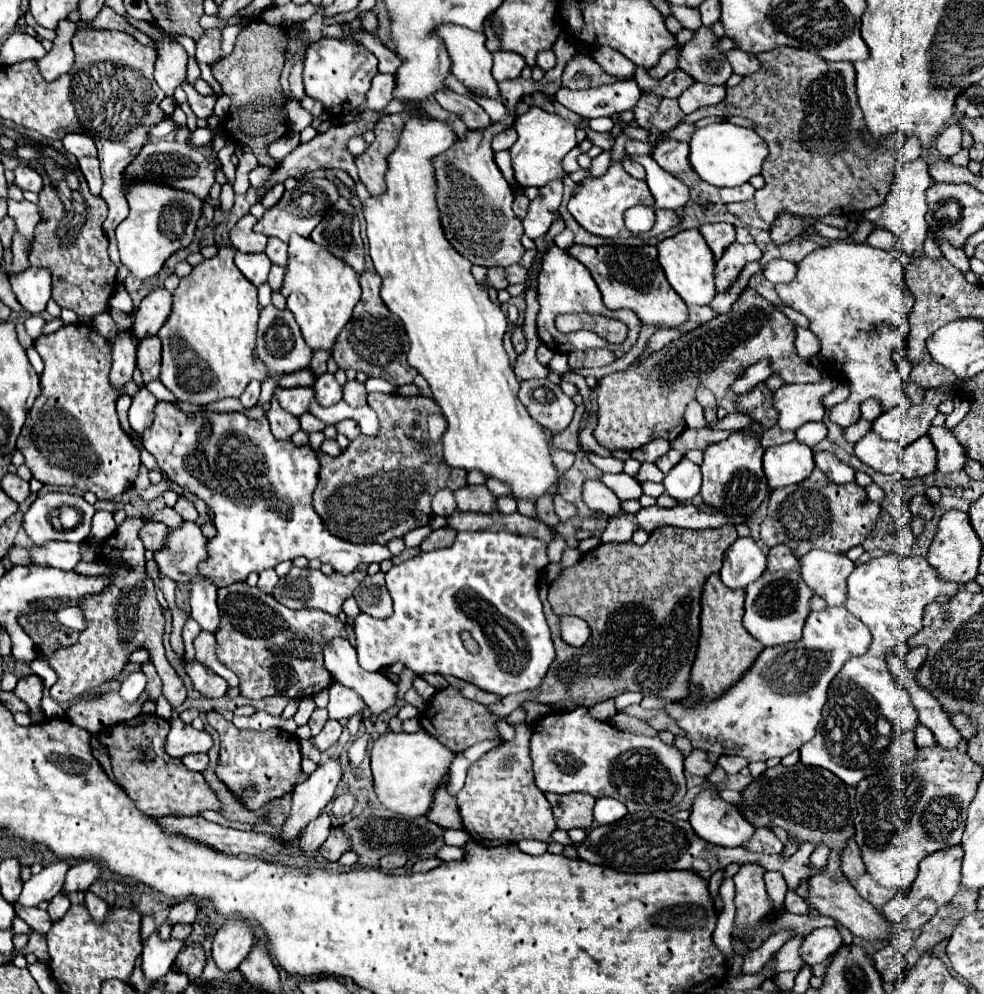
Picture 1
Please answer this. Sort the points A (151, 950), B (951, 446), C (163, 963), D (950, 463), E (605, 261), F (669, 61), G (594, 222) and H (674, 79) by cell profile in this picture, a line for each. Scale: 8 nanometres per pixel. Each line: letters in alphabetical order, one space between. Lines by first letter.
A C
B D
E
F
G
H

